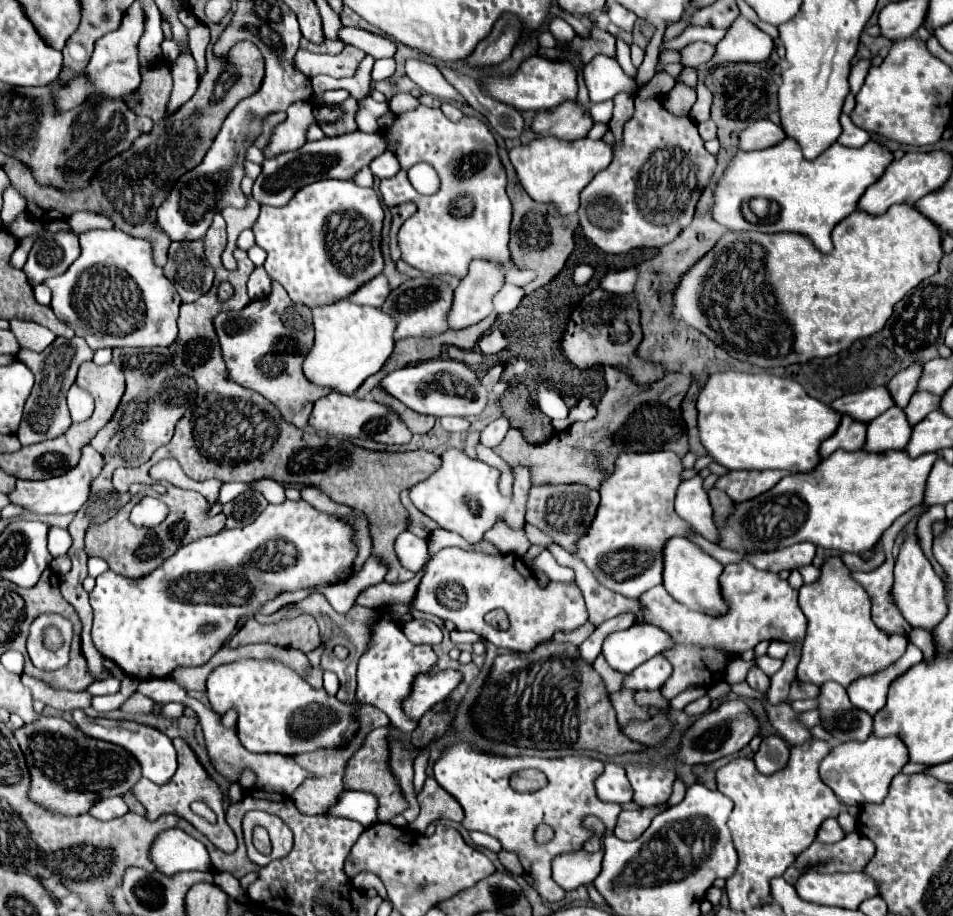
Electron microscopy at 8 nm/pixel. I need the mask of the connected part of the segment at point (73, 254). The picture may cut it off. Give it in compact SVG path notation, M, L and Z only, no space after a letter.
M44 232L34 240L34 246L24 264L24 272L32 286L42 284L50 276L66 272L66 268L80 256L78 236L74 232Z

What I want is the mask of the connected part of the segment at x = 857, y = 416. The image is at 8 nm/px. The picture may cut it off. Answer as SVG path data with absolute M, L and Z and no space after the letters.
M876 386L854 394L846 394L834 400L830 406L840 414L850 414L854 420L870 422L882 412L886 412L890 406L894 406L894 400L888 392L888 386Z

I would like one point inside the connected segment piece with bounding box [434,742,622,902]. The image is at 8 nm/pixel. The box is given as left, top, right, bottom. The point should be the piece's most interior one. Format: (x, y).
(480, 782)

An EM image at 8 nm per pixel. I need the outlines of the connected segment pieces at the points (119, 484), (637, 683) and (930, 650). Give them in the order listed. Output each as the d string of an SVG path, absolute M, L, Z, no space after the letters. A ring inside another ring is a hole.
M220 214L214 216L206 235L203 238L206 260L216 270L214 286L200 298L200 306L180 306L178 328L180 334L176 342L170 346L174 366L178 372L192 376L198 382L200 406L192 412L186 412L184 418L176 424L174 438L170 444L156 450L156 454L142 464L140 468L116 468L114 470L114 488L118 492L129 490L134 482L150 482L148 470L150 464L156 464L162 458L176 458L184 472L192 480L238 480L252 482L262 476L270 476L280 484L286 482L302 482L324 490L330 498L340 504L348 504L352 508L362 510L370 520L372 532L372 554L380 556L386 566L386 582L406 582L416 576L416 572L406 572L406 568L398 562L394 552L394 542L400 532L410 524L410 516L400 502L400 492L412 488L414 484L426 480L432 472L440 468L440 456L428 450L408 450L408 452L376 452L354 446L348 440L348 458L346 458L346 440L338 440L334 436L318 436L316 432L300 430L294 424L282 420L282 414L274 404L270 404L258 392L250 392L250 388L242 388L228 378L226 364L222 358L222 348L218 344L218 336L214 332L214 316L226 310L242 310L250 298L246 294L246 282L254 264L246 256L246 252L236 250L234 258L238 268L228 272L222 266L222 250L226 248L226 222ZM222 280L232 282L234 296L226 302L220 302L216 296L218 284Z
M654 656L646 664L640 664L634 672L630 672L624 680L624 688L632 690L656 690L672 676L672 664L666 656Z
M914 628L914 630L910 632L908 640L910 640L914 646L918 646L918 648L924 652L926 658L932 658L932 654L934 654L934 642L932 642L932 634L930 634L930 632L920 630L920 628Z

